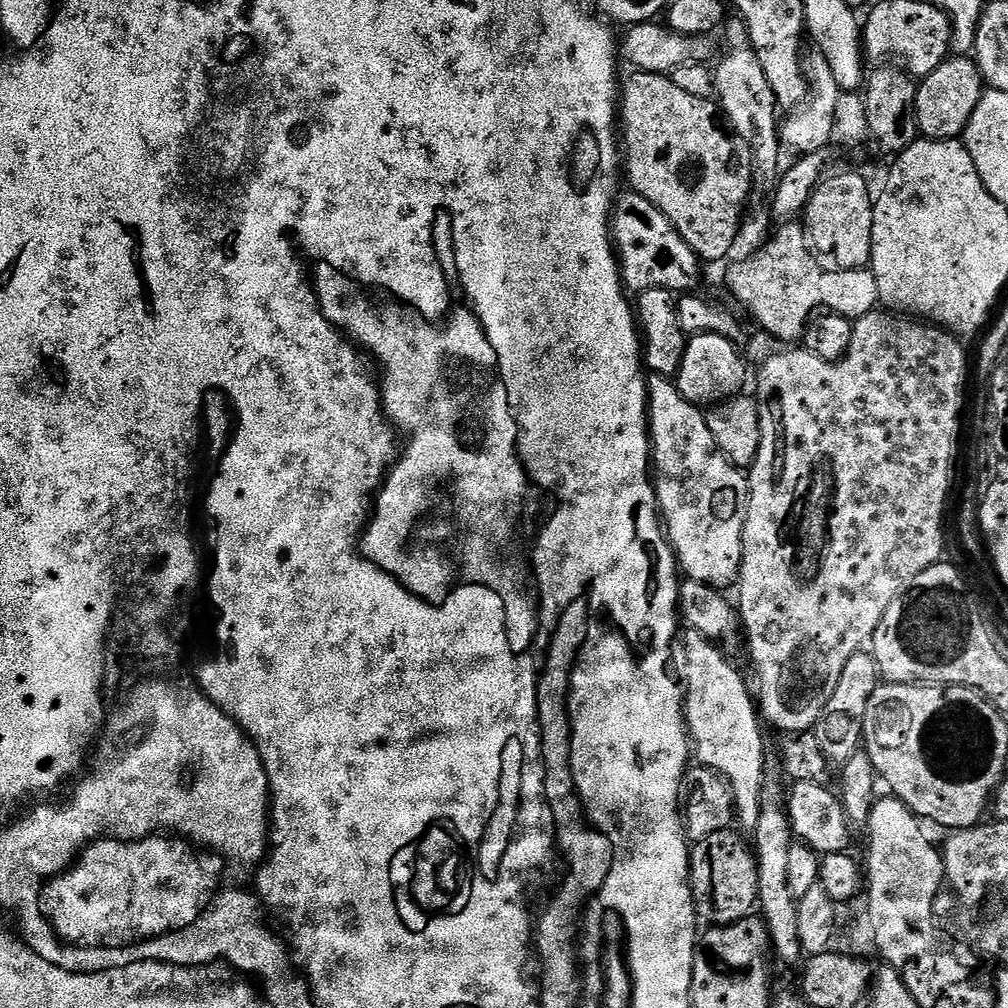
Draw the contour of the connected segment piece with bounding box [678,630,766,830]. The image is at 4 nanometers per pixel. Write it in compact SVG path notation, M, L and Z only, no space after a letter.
M688 630L678 640L678 660L680 656L679 679L682 681L684 693L684 718L688 721L688 734L691 747L701 765L713 768L720 776L728 781L732 788L734 816L741 829L755 829L760 813L760 795L764 792L766 777L764 777L764 736L760 733L762 720L758 715L754 696L748 693L740 672L731 664L729 657L712 641L702 634Z

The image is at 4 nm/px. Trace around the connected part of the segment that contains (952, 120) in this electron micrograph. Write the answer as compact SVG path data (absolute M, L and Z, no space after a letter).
M956 54L946 59L926 77L921 79L916 91L916 122L919 133L929 140L955 140L963 137L964 128L970 122L974 110L978 110L978 102L986 91L986 81L983 72L977 66L975 59L964 54Z

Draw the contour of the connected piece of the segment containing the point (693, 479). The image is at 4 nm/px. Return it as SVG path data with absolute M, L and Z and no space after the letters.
M649 375L648 435L652 441L651 475L654 477L656 507L668 537L668 545L676 555L679 571L687 579L711 588L728 590L740 579L744 557L744 510L748 502L748 478L718 450L704 412L682 396L667 376Z

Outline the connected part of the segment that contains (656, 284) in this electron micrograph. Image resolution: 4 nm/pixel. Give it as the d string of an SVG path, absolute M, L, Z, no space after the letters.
M624 190L617 195L610 213L612 243L620 266L620 279L629 293L639 294L651 288L665 288L673 294L688 294L700 284L700 257L686 246L682 234L646 198Z

